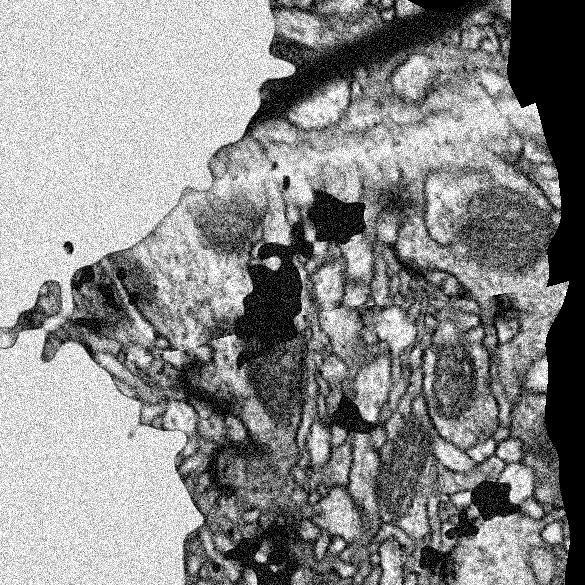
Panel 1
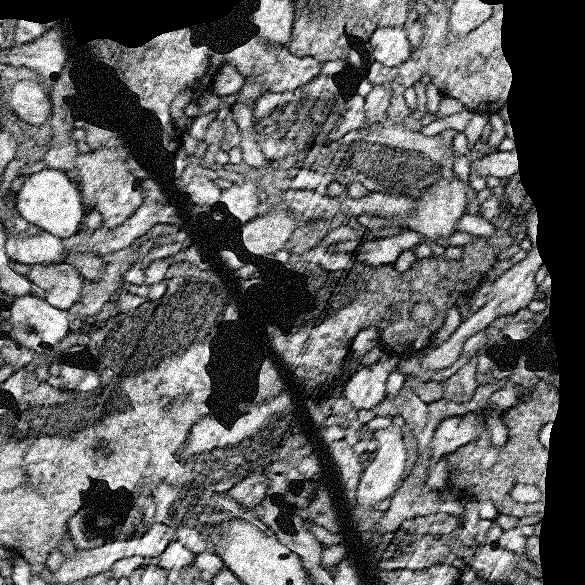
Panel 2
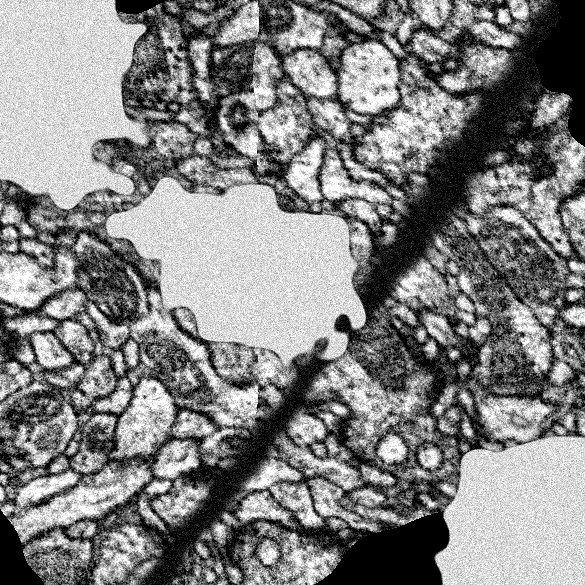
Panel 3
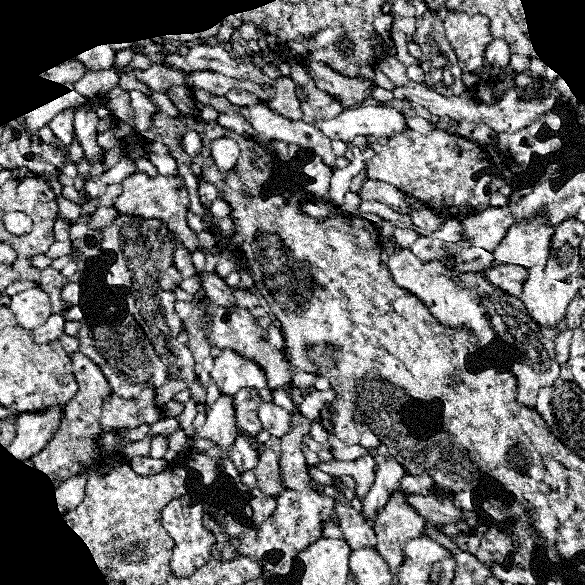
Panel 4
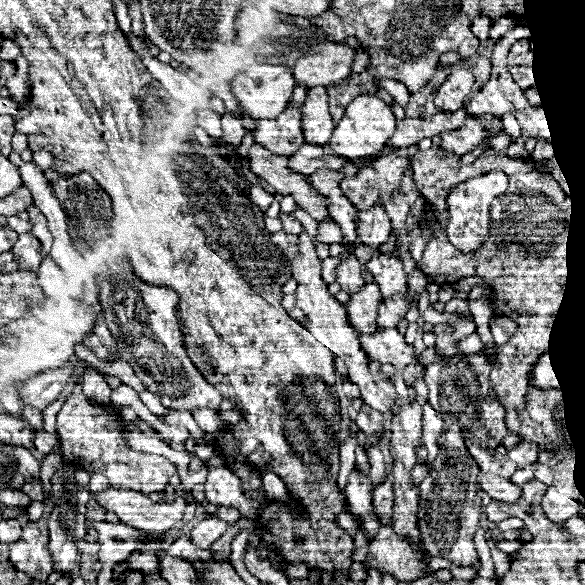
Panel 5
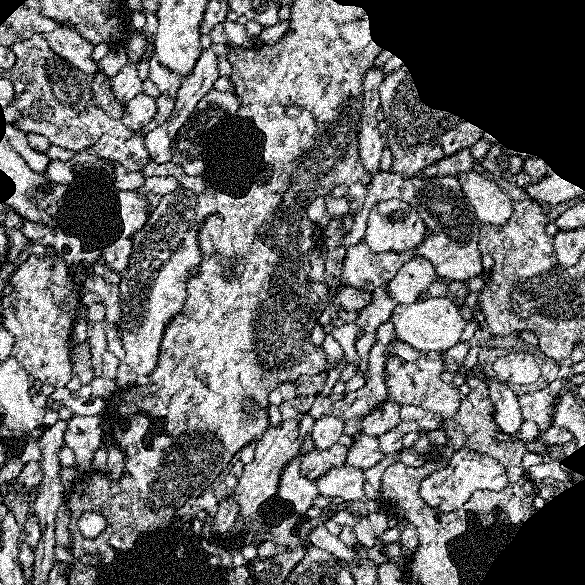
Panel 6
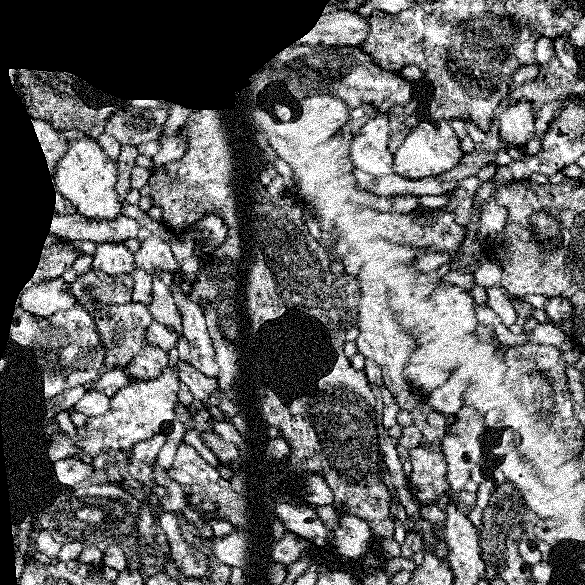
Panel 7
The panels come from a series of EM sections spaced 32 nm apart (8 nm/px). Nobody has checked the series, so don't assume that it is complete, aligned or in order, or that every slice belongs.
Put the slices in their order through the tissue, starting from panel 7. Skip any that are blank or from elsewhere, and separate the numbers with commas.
7, 1, 5, 2, 6, 4, 3

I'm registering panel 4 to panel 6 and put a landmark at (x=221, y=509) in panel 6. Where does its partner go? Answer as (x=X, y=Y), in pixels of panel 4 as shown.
(x=236, y=297)

